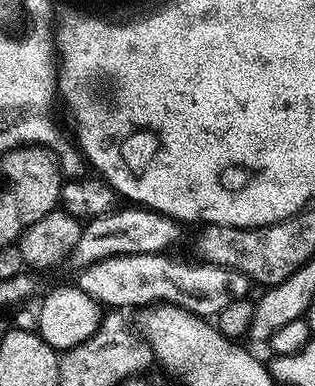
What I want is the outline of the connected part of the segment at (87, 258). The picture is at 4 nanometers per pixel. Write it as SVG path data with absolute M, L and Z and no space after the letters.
M137 206L114 209L105 215L89 220L82 228L78 244L69 259L73 268L89 267L90 264L111 256L128 254L164 253L181 237L183 226L168 215Z

